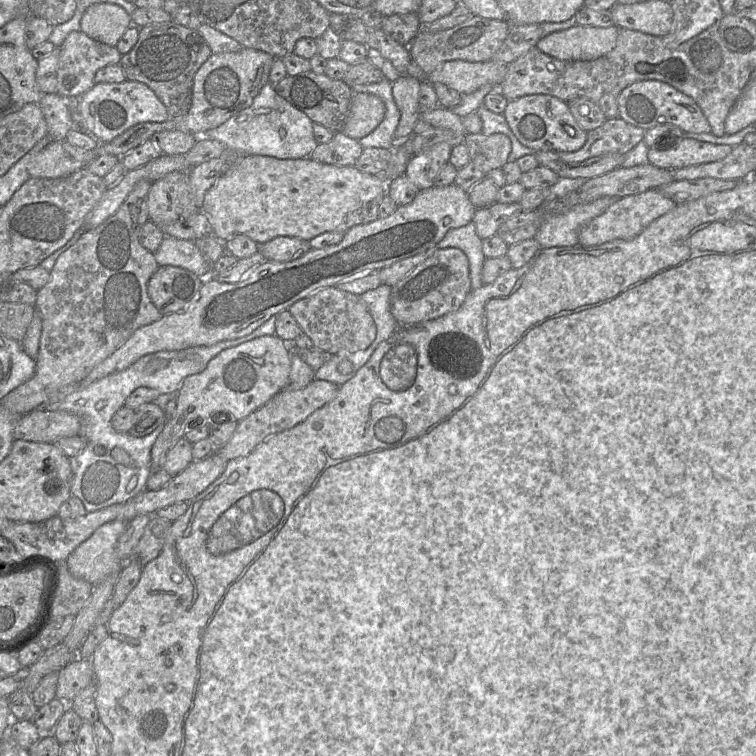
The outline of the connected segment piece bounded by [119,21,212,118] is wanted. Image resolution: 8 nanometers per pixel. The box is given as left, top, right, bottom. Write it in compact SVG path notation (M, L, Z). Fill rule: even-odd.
M172 21L141 27L136 44L122 55L119 64L127 80L144 83L155 92L167 108L169 118L180 118L191 107L194 76L211 54L198 30Z

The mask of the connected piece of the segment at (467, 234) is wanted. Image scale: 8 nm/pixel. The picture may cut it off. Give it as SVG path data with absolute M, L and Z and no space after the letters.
M473 222L450 230L435 246L438 249L455 247L463 251L469 262L472 290L483 285L482 269L486 256L482 251L482 239L478 236Z

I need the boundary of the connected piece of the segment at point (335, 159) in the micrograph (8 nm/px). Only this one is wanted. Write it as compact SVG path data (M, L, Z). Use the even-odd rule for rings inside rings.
M336 132L329 142L318 144L309 157L329 165L354 166L362 151L359 140Z

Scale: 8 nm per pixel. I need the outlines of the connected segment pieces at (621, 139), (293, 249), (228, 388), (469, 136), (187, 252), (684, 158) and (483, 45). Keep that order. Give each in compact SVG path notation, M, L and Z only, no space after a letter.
M610 118L601 126L587 132L585 144L577 151L557 152L567 164L607 153L627 154L646 134L646 130L623 119Z
M279 236L259 245L258 252L266 261L289 262L311 250L309 241L296 237Z
M274 334L223 350L208 362L202 372L186 377L175 394L176 411L172 418L163 423L162 431L151 448L152 472L162 467L166 453L184 437L190 424L220 423L229 420L230 416L241 421L284 389L290 369L291 348Z
M481 132L467 133L464 141L471 161L484 174L502 168L508 162L512 149L511 143L511 139L502 133L485 135Z
M164 236L154 258L159 266L186 269L201 279L211 276L211 265L204 259L193 241Z
M678 139L674 146L655 147L648 150L649 164L666 170L716 162L727 157L733 147L717 145L695 139Z
M473 15L452 28L441 31L421 30L408 45L411 59L429 75L440 64L450 60L484 62L493 59L510 30L507 20L496 20Z

